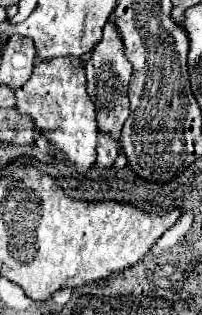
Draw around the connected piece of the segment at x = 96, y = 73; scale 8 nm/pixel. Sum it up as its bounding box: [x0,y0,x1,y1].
[85,19,133,139]

